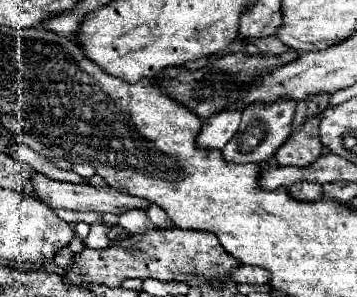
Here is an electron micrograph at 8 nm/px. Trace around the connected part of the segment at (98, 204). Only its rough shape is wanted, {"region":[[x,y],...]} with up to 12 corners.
{"region":[[35,173],[43,203],[121,215],[151,201],[113,187],[51,181]]}

